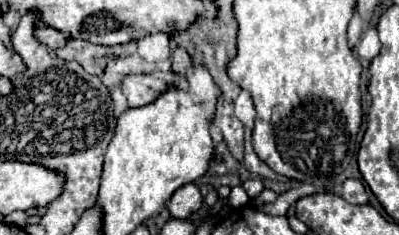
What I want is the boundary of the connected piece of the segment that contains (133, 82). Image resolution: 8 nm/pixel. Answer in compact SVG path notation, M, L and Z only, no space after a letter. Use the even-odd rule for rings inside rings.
M145 74L127 76L121 84L121 90L129 100L129 108L139 108L139 106L147 106L147 104L155 102L167 88L169 88L169 84L165 80L145 76Z

